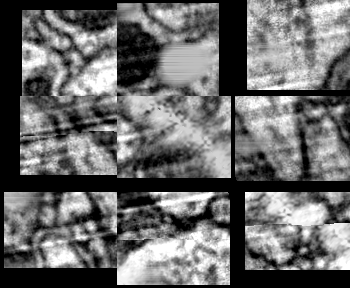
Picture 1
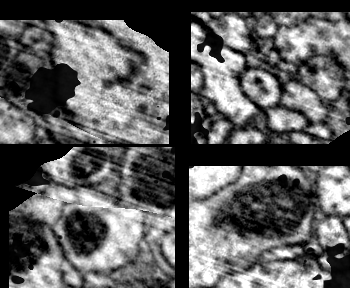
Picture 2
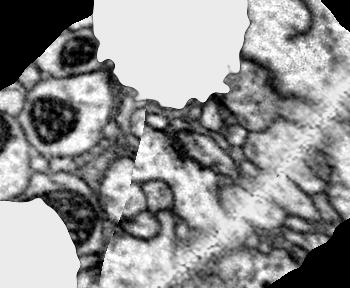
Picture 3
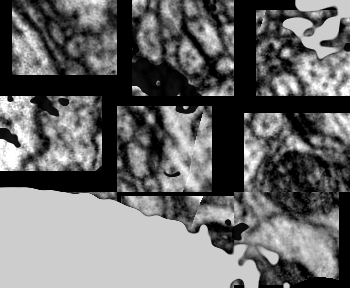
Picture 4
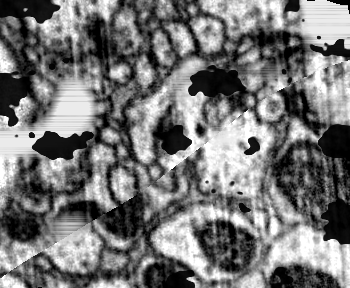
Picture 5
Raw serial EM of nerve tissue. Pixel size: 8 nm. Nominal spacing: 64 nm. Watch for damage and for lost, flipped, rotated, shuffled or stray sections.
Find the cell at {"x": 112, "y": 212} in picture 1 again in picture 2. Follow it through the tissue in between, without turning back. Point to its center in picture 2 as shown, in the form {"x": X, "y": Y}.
{"x": 341, "y": 191}

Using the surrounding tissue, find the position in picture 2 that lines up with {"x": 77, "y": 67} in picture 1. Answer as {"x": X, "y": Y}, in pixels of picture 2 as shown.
{"x": 64, "y": 276}

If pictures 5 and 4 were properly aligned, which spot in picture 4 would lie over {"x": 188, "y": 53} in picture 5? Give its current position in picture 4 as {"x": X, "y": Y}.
{"x": 217, "y": 58}

